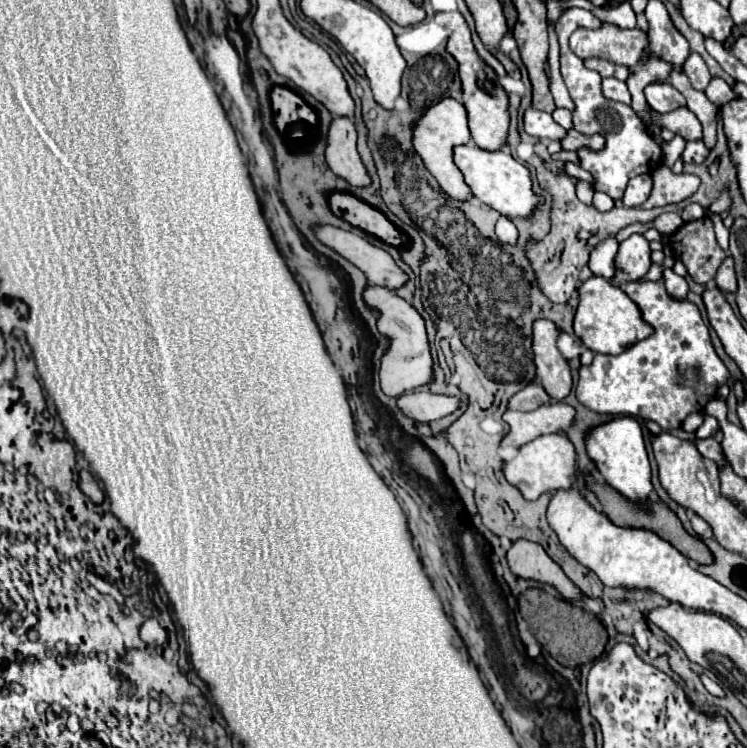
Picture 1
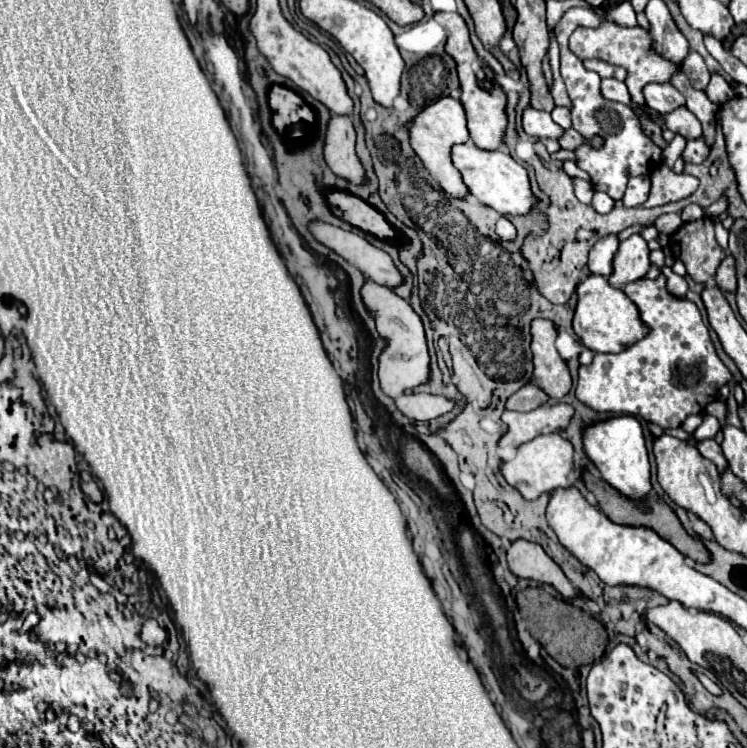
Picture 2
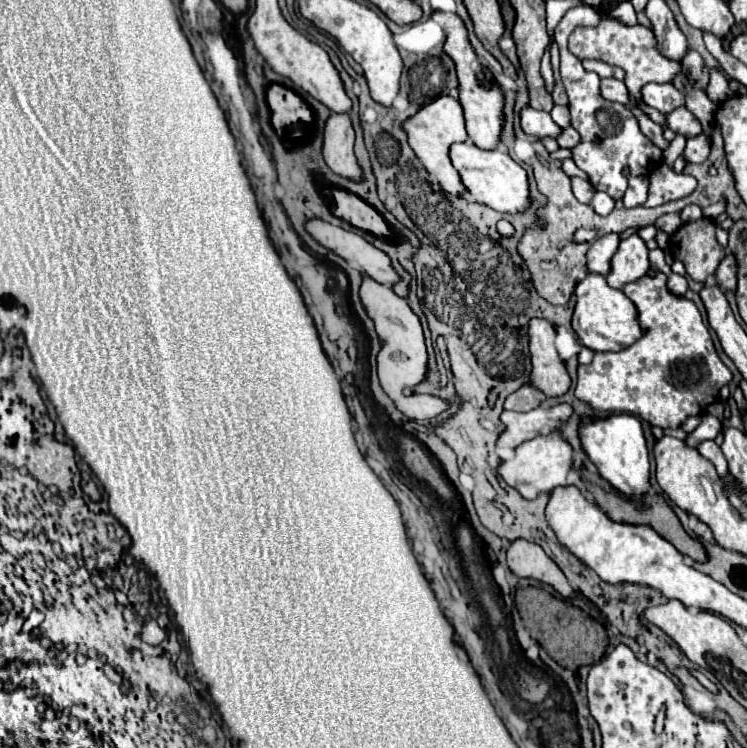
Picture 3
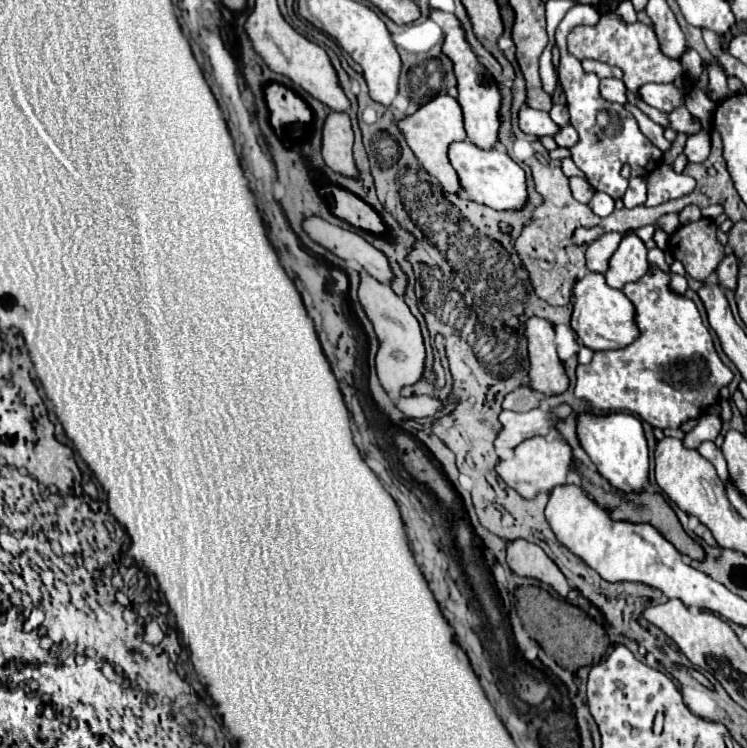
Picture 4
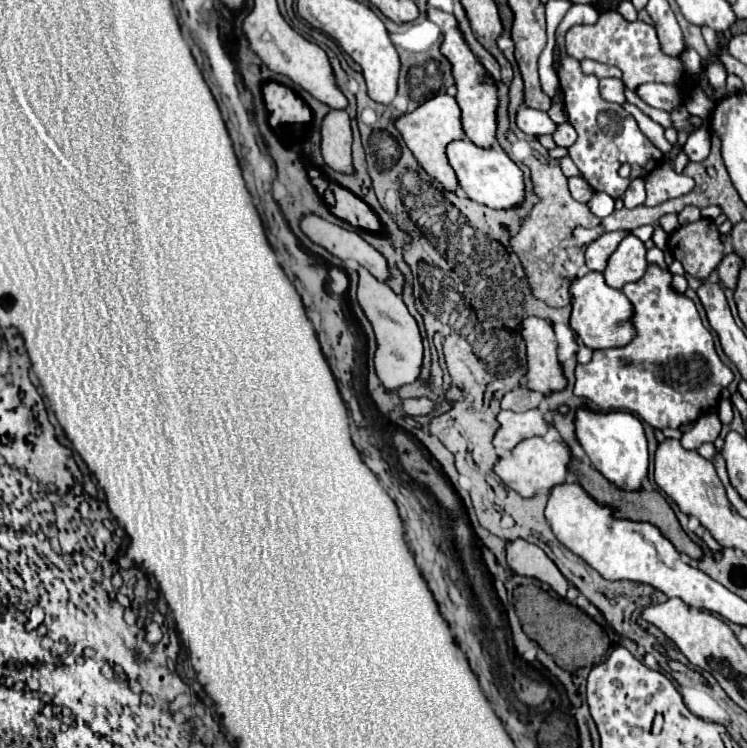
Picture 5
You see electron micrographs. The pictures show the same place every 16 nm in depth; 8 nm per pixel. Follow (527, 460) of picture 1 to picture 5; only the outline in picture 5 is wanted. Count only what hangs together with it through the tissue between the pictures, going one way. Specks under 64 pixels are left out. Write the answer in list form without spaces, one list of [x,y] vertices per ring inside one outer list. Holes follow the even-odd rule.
[[[534,436],[534,438],[522,440],[512,450],[512,458],[498,460],[496,466],[494,466],[494,472],[502,478],[502,482],[506,486],[516,490],[520,496],[532,498],[542,488],[544,490],[552,490],[554,486],[566,482],[570,458],[572,458],[572,452],[570,452],[570,446],[566,442],[562,442],[562,440],[546,442],[542,436]]]

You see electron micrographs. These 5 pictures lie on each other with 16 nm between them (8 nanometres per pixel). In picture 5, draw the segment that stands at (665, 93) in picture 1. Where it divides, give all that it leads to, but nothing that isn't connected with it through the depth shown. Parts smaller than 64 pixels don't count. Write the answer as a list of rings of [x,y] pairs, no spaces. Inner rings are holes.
[[[656,82],[642,84],[636,94],[652,108],[666,110],[666,112],[672,112],[682,104],[682,94],[674,84],[656,84]]]

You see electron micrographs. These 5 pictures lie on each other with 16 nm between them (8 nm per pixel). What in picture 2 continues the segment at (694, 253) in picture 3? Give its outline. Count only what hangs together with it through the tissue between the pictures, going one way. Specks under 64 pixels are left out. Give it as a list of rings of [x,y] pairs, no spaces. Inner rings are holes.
[[[708,216],[682,224],[678,232],[670,236],[668,246],[674,258],[678,252],[678,258],[684,262],[692,280],[700,284],[714,278],[720,262],[726,258],[726,252],[716,242],[714,224]]]

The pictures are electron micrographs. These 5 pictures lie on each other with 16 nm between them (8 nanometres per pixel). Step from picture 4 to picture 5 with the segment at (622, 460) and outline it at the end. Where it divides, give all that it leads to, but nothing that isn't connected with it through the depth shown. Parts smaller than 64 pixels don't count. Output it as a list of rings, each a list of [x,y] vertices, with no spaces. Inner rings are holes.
[[[576,412],[576,436],[594,468],[620,490],[642,490],[648,478],[648,446],[642,422],[630,412]]]

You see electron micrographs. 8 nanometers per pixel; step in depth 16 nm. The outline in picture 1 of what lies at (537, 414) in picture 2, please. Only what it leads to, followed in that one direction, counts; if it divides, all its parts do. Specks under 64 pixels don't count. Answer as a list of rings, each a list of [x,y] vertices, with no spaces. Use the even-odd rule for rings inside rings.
[[[564,402],[544,404],[532,412],[508,410],[504,420],[510,424],[510,434],[500,444],[502,460],[512,460],[520,446],[546,434],[566,434],[572,426],[576,410]]]

